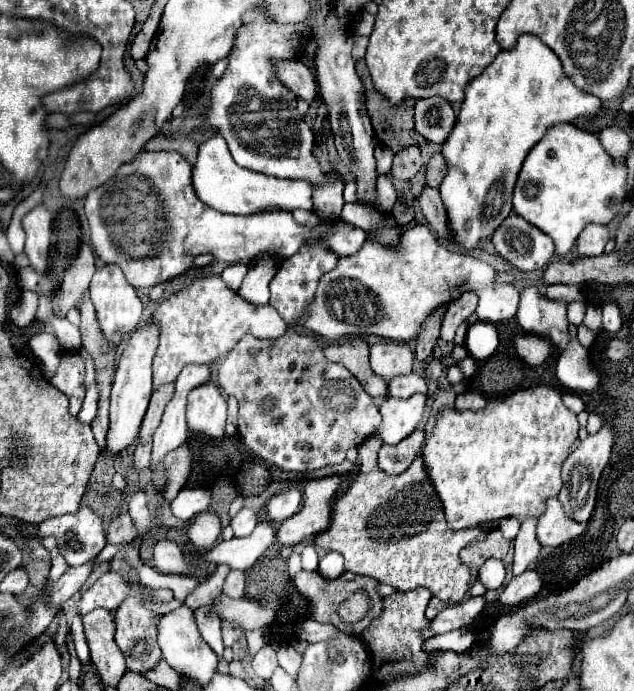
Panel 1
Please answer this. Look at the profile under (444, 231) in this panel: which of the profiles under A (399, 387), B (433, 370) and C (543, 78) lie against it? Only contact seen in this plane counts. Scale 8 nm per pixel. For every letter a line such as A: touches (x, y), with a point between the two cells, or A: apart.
A: apart
B: apart
C: touches (447, 214)

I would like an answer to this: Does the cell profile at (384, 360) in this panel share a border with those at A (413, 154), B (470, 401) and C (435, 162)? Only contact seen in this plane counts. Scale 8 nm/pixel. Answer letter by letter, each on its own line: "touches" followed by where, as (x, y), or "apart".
A: apart
B: apart
C: apart

